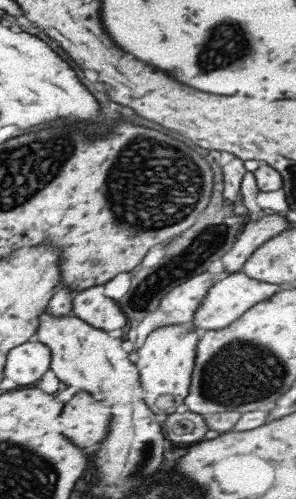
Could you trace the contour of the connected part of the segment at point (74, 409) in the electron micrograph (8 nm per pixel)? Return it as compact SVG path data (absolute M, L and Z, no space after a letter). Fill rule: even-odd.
M78 391L70 398L70 404L64 404L58 420L62 426L60 434L64 434L74 446L86 448L104 440L111 413L104 402L97 401L90 393Z

